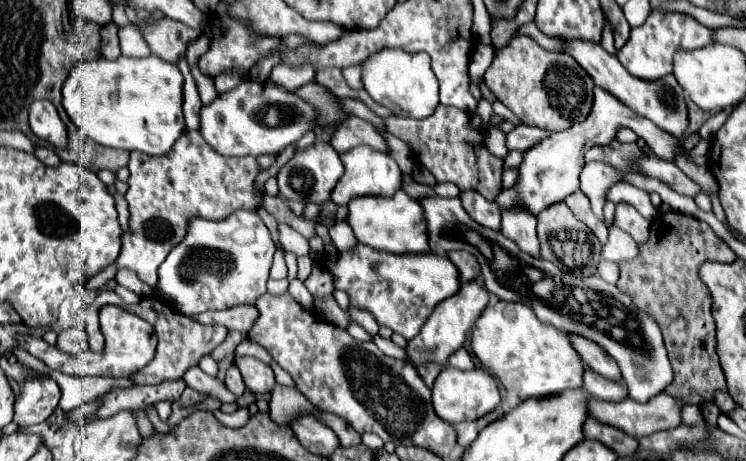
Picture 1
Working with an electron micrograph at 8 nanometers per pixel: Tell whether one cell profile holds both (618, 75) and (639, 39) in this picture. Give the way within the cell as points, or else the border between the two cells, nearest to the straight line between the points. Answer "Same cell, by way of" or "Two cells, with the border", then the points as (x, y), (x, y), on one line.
Two cells, with the border (617, 56), (622, 66), (636, 78), (657, 80), (662, 78), (662, 76), (673, 73)

